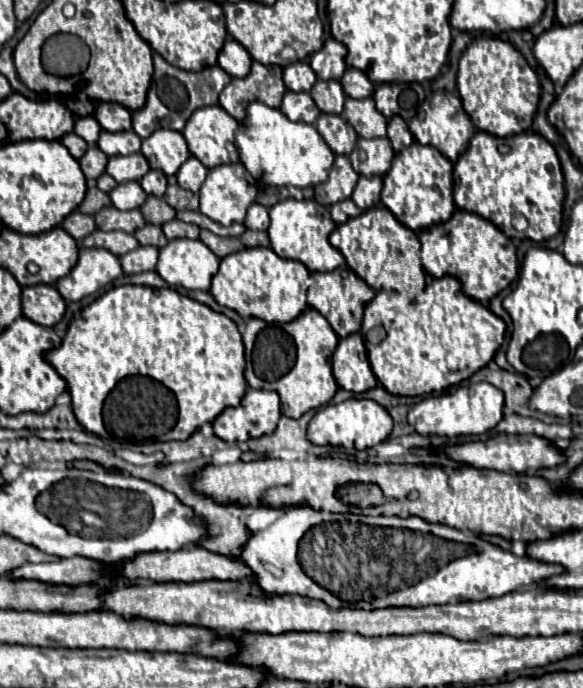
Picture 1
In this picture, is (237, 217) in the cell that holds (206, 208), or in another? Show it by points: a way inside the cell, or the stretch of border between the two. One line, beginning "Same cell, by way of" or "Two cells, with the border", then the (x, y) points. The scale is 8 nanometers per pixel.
Same cell, by way of (227, 210)

